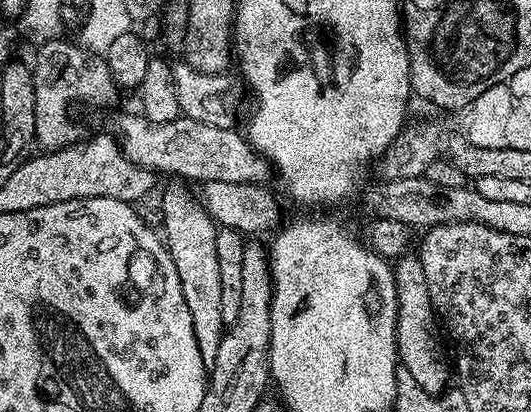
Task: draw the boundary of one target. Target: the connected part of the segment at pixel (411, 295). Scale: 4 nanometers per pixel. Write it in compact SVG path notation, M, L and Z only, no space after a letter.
M409 252L395 263L396 291L398 292L398 320L396 321L396 352L401 367L410 370L418 384L428 394L441 395L449 389L448 374L450 378L450 362L444 359L444 346L440 343L441 331L438 329L438 315L432 309L430 300L430 288L426 288L426 272L422 272L422 264L415 253Z

